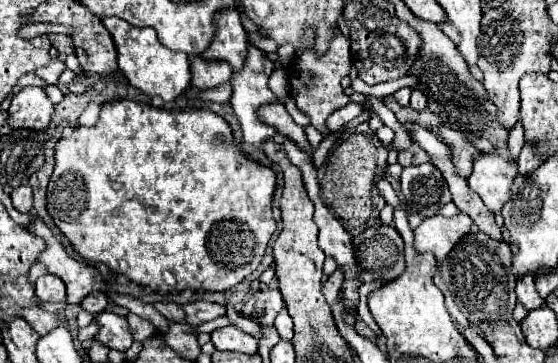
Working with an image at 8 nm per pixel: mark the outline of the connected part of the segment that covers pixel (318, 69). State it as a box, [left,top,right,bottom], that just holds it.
[292,33,352,137]

